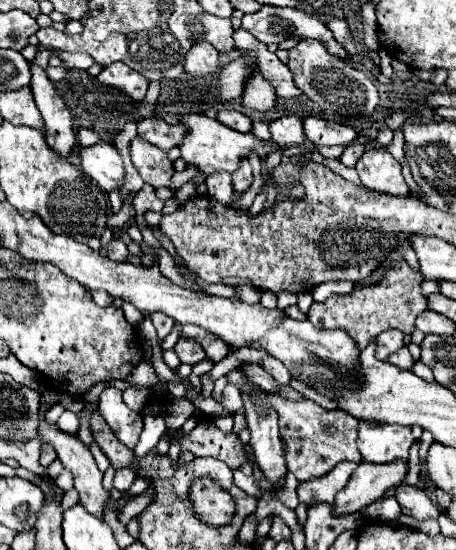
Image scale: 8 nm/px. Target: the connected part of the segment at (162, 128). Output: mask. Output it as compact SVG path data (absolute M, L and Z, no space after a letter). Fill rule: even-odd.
M148 117L137 122L137 133L146 142L158 146L168 152L174 146L180 146L180 138L184 136L186 127L182 124L171 125L158 117ZM152 124L152 126L148 126Z

